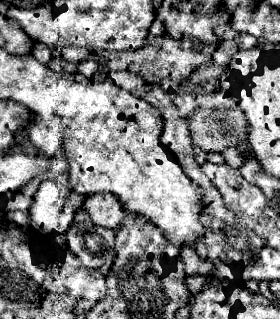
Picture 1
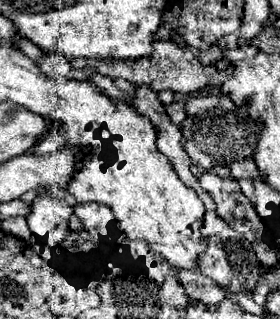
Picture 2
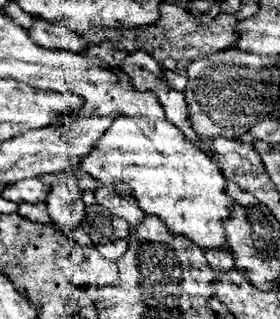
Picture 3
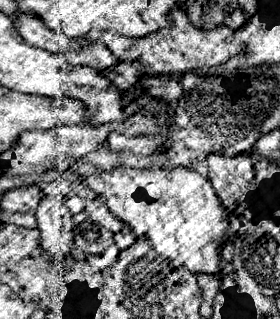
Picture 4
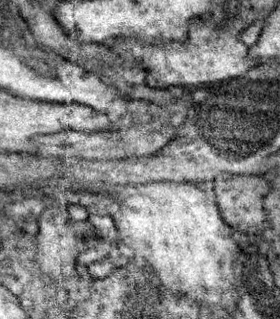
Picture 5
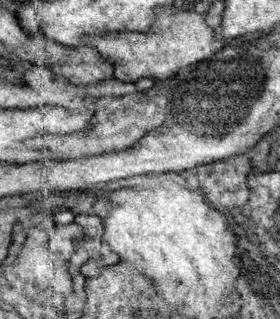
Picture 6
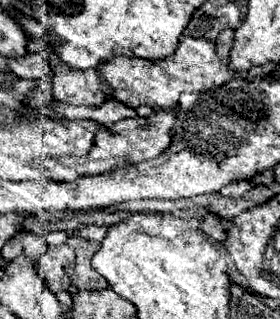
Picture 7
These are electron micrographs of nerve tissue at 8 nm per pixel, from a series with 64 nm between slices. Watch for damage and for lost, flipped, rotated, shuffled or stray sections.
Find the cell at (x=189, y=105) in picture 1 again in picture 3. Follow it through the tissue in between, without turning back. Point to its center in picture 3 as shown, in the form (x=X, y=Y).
(x=179, y=77)

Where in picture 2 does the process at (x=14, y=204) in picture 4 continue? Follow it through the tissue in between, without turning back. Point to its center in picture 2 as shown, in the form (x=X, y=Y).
(x=15, y=208)

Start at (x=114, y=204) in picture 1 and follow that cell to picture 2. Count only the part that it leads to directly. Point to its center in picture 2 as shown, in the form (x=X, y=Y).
(x=98, y=220)

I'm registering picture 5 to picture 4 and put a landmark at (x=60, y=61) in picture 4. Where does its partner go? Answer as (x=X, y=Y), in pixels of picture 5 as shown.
(x=72, y=67)

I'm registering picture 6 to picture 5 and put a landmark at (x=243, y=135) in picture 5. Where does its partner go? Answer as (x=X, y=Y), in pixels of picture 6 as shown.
(x=218, y=117)

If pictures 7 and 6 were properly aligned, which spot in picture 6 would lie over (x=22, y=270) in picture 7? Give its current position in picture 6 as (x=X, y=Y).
(x=32, y=252)

